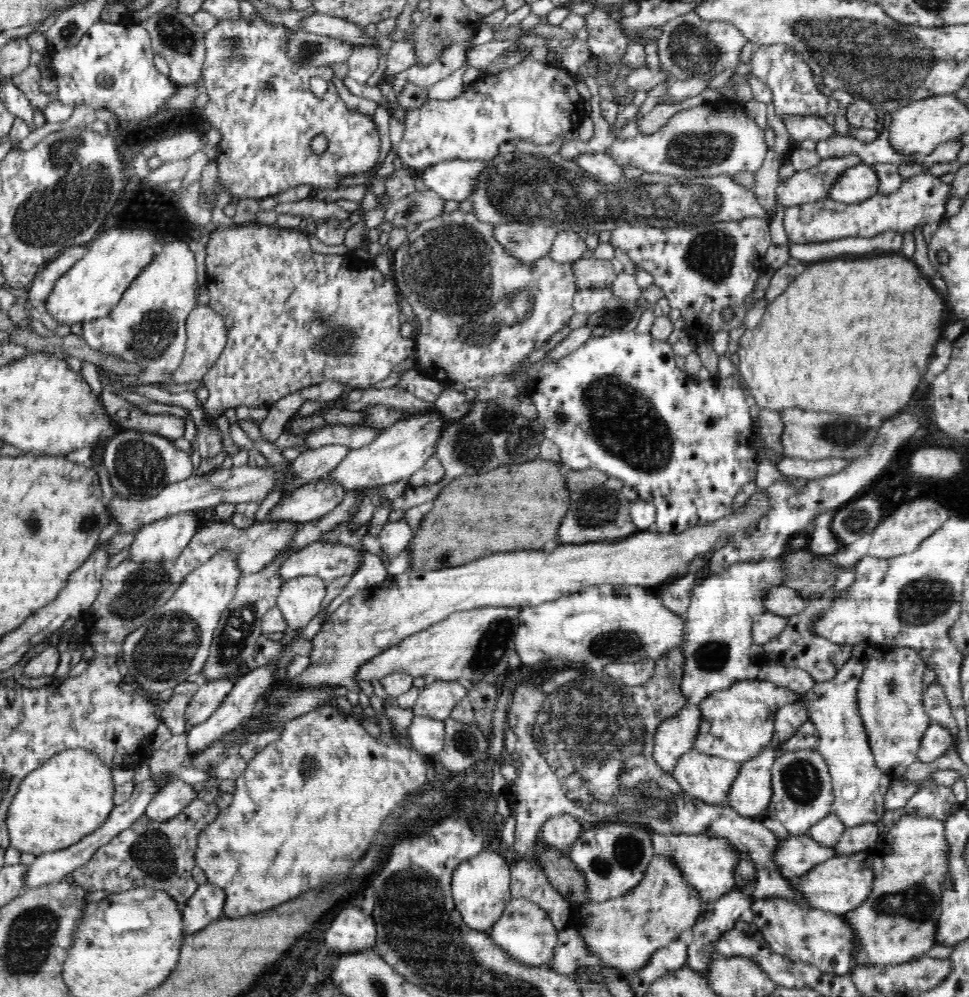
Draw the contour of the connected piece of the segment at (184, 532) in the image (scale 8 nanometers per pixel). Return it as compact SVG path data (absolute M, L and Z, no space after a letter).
M194 513L171 514L151 522L136 533L128 560L151 563L174 560L198 530L198 517Z

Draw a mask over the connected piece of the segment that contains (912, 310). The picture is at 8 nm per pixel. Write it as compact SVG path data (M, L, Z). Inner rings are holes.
M874 254L868 257L856 257L860 260L838 260L828 259L818 262L803 264L800 268L804 270L796 284L786 288L784 294L778 295L772 302L767 304L762 320L751 329L746 329L739 339L737 350L739 374L745 380L745 391L748 397L761 409L766 408L780 413L789 408L802 408L802 410L814 410L814 412L830 412L830 414L848 414L848 416L866 416L866 414L882 414L892 416L898 410L902 410L914 394L914 388L918 388L920 380L923 380L928 368L936 336L943 335L942 324L944 324L944 300L932 290L926 278L922 278L920 269L915 263L900 254Z

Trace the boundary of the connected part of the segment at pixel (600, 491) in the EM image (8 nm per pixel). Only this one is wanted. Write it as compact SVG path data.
M603 484L589 490L572 491L570 498L570 508L558 528L560 542L564 545L623 539L640 532L630 518L631 502L618 490L608 490Z

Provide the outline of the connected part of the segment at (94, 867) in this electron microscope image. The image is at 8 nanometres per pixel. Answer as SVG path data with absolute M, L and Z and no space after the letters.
M196 796L182 810L179 816L170 818L168 821L155 821L148 818L145 814L142 815L128 830L122 830L110 842L100 846L84 866L73 870L71 873L75 879L74 882L87 888L89 892L106 890L106 892L110 893L123 893L142 886L153 888L154 890L163 890L178 903L178 910L182 911L186 901L199 887L198 882L192 879L192 868L196 865L195 848L197 847L197 834L218 817L219 809L216 802L208 804Z

